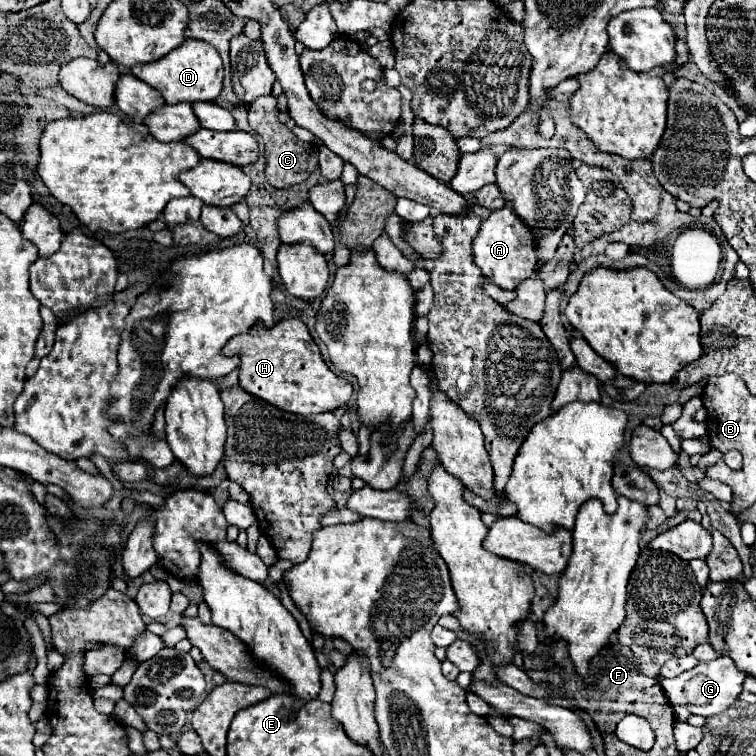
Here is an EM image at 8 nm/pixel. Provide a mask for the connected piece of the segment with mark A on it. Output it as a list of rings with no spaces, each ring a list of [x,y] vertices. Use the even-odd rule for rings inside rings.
[[[507,206],[491,212],[483,220],[477,238],[473,240],[475,264],[481,268],[487,280],[505,290],[515,290],[521,280],[535,276],[535,266],[537,266],[535,250],[537,242],[533,238],[533,230]]]

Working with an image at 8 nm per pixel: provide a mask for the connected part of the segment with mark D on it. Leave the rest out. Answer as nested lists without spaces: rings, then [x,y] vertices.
[[[185,40],[175,52],[169,52],[163,60],[155,60],[155,64],[141,64],[135,66],[133,76],[143,80],[145,84],[161,90],[161,96],[167,104],[179,102],[213,102],[223,90],[223,64],[219,52],[203,42],[203,40]]]

